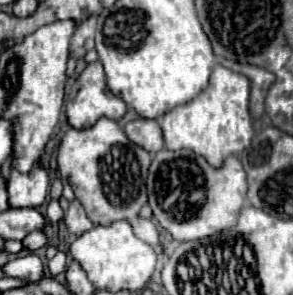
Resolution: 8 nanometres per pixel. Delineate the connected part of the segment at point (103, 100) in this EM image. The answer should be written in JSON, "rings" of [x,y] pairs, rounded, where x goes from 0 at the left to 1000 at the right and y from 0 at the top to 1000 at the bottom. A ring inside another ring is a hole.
{"rings":[[[341,207],[307,214],[266,254],[266,281],[273,302],[259,329],[225,356],[232,417],[253,437],[314,431],[341,397],[389,410],[423,397],[430,349],[362,295],[362,254]]]}

